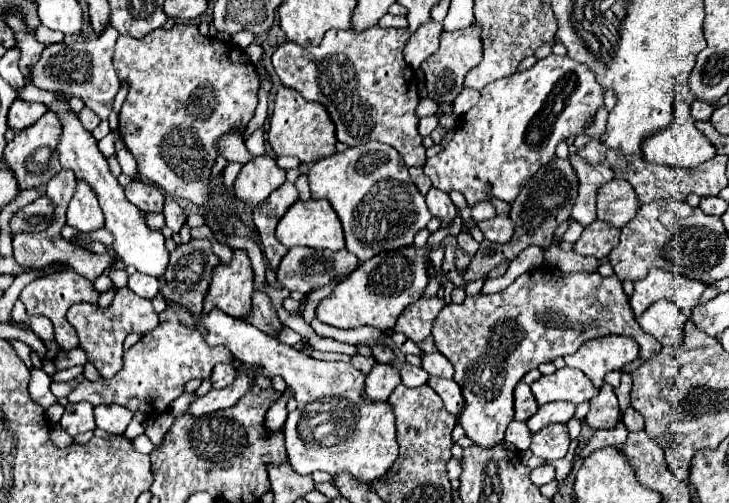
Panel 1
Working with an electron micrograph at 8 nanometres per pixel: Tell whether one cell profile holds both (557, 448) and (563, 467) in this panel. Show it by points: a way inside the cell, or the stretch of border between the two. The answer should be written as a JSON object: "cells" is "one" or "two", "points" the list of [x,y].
{"cells":"two","points":[[546,462],[563,459],[567,455],[567,452],[569,451],[571,439]]}

